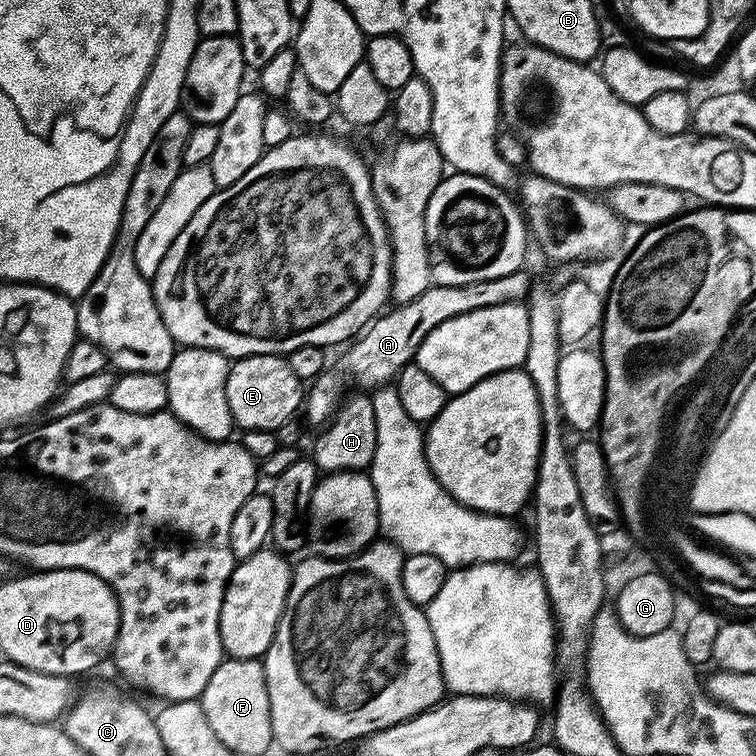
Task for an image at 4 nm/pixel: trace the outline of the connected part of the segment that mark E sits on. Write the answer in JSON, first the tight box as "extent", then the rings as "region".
{"extent":[226,356,302,432],"region":[[[242,356],[229,367],[226,402],[230,402],[232,423],[237,429],[271,432],[285,427],[291,421],[288,419],[301,411],[302,382],[284,356]]]}

